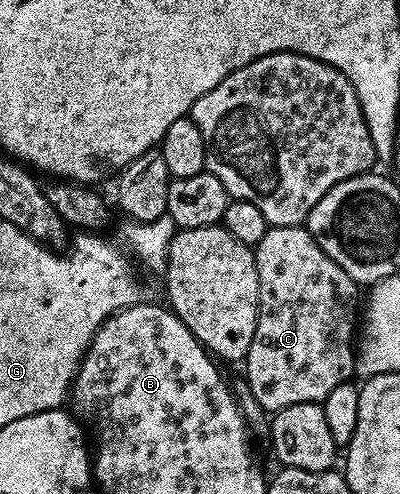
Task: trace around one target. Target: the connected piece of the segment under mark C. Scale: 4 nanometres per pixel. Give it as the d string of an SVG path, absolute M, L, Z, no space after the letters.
M267 226L264 237L253 248L258 278L258 320L252 345L248 349L244 366L244 382L250 386L252 397L262 410L273 413L288 405L322 403L336 385L355 378L356 328L360 323L359 284L355 283L328 253L320 249L305 226Z

